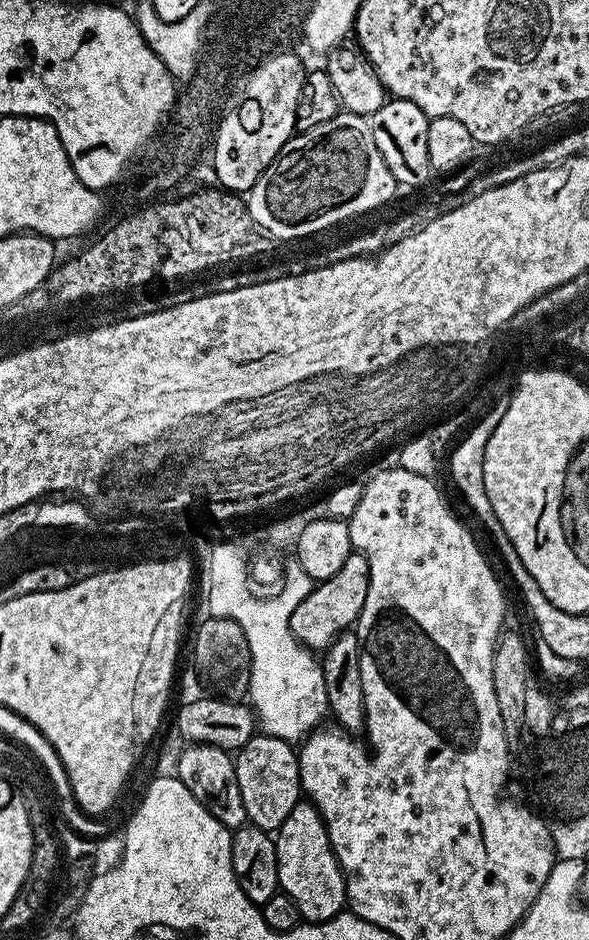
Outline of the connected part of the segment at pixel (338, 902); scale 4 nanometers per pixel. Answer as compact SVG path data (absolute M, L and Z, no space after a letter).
M301 802L290 810L290 818L275 833L280 891L294 898L301 917L309 924L320 924L345 911L348 895L344 889L344 871L330 846L328 831L320 812L311 802Z

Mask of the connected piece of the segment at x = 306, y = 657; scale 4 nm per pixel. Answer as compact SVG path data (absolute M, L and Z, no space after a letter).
M289 563L282 572L280 593L267 597L270 602L268 614L276 622L256 622L262 628L258 638L245 638L247 655L252 655L252 669L248 672L248 696L250 707L256 713L258 728L265 736L300 742L321 727L323 716L329 715L326 702L326 682L319 659L313 649L300 644L292 636L290 618L294 610L308 597L310 581L298 563Z

